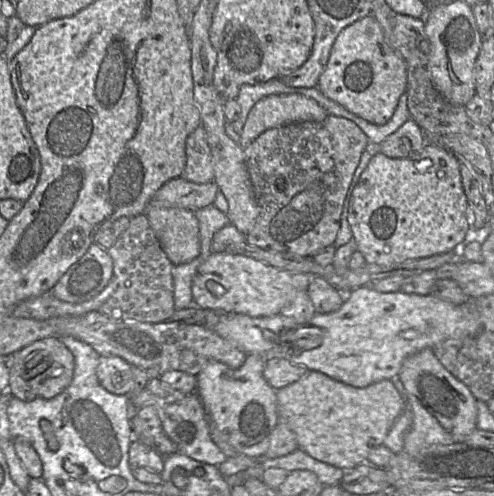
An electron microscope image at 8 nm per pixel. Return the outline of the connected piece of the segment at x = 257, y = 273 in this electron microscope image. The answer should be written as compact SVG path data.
M212 252L209 257L198 267L197 269L197 272L196 274L194 275L193 277L193 280L192 280L192 296L193 296L193 305L196 305L197 307L199 308L202 308L202 309L207 309L207 310L214 310L214 311L222 311L222 312L225 312L225 313L237 313L237 314L244 314L244 315L247 315L247 316L250 316L250 317L267 317L267 316L273 316L273 315L277 315L277 314L280 314L282 309L294 298L295 294L300 291L300 290L306 290L311 282L311 279L313 278L313 276L318 276L318 275L313 275L313 274L308 274L308 273L298 273L298 272L291 272L291 271L288 271L288 270L283 270L283 269L279 269L279 268L276 268L274 266L271 266L267 263L264 263L262 261L259 261L259 260L256 260L254 258L251 258L251 257L248 257L248 256L244 256L244 255L241 255L241 254L235 254L235 253L231 253L231 252L221 252L221 253L216 253L216 252Z

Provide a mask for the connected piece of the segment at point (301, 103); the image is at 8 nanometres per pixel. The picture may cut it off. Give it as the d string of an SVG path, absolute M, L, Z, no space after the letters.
M274 94L259 100L249 112L240 137L240 146L248 147L264 131L283 124L300 121L322 121L328 112L314 99L302 94Z

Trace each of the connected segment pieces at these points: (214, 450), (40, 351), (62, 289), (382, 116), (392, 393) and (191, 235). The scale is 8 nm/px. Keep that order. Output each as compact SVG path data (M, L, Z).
M151 378L139 394L131 397L132 408L138 410L149 405L155 407L164 432L177 445L179 452L215 466L227 460L228 457L211 438L209 418L196 392L185 393L172 388L160 378Z
M60 338L37 340L14 354L17 371L27 381L37 397L51 399L63 392L71 383L74 373L74 357Z
M92 243L87 252L60 277L51 293L59 300L81 303L99 294L113 278L113 260L107 250Z
M367 15L345 27L337 36L327 65L317 87L329 99L351 113L376 125L386 124L394 114L400 96L407 89L407 64L385 41L381 25L373 15Z
M313 370L277 389L276 401L278 415L296 435L298 449L344 471L365 462L370 450L383 444L404 409L401 395L388 379L356 388Z
M148 206L145 215L173 265L191 262L200 255L199 223L193 211Z

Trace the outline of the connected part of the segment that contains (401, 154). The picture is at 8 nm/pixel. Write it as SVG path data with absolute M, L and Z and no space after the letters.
M409 118L380 144L381 152L391 158L407 158L418 153L427 143L425 132Z

